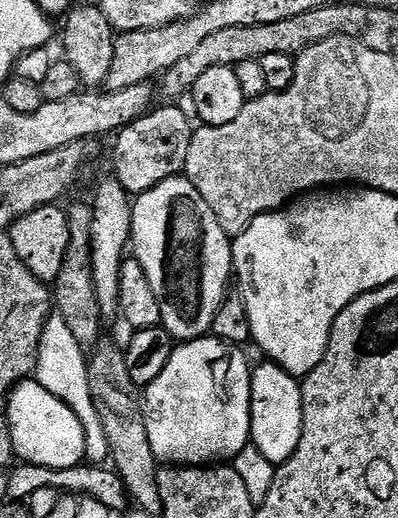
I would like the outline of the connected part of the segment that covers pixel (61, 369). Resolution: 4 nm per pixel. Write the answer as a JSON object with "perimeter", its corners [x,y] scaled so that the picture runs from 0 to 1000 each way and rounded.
{"perimeter":[[[123,610],[106,639],[85,728],[106,747],[116,747],[116,755],[126,755],[126,763],[166,778],[166,786],[176,786],[176,793],[186,793],[186,801],[196,805],[196,817],[206,817],[206,832],[216,840],[214,884],[231,894],[269,892],[276,855],[266,855],[266,838],[256,832],[254,813],[246,811],[246,792],[236,788],[236,770],[226,764],[216,678],[193,654],[186,654],[151,610]]]}

